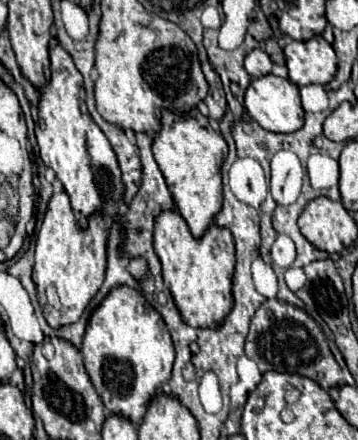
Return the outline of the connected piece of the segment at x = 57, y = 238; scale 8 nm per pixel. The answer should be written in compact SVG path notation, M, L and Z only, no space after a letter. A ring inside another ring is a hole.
M62 190L58 194L52 194L44 222L36 236L36 264L32 272L32 278L38 286L42 312L52 328L76 322L82 316L88 302L102 286L106 272L106 248L108 232L102 210L94 212L86 226L78 226L66 192ZM50 286L54 288L54 294L48 294Z

